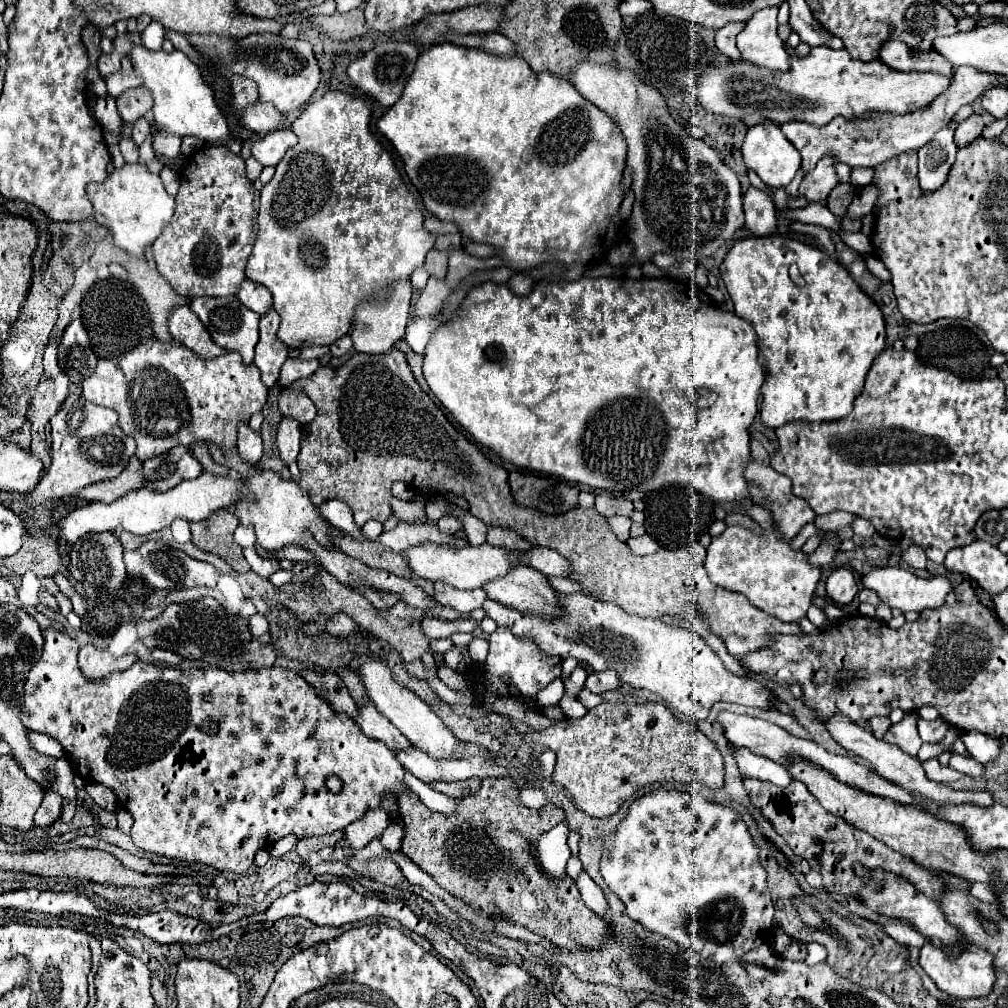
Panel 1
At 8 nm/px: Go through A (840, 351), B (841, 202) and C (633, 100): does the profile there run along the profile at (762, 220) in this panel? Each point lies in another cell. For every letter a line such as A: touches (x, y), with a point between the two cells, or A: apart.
A: touches (759, 235)
B: apart
C: touches (743, 214)

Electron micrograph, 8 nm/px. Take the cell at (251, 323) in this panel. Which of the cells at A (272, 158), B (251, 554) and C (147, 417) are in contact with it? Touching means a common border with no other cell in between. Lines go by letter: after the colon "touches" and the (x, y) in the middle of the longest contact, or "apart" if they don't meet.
A: apart
B: apart
C: touches (240, 357)

